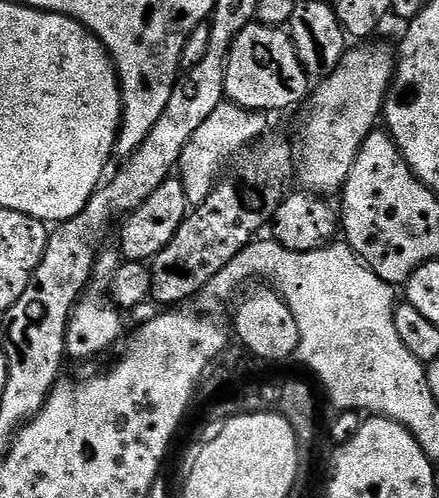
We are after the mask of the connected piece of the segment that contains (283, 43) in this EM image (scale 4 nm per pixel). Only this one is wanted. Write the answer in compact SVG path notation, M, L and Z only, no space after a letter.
M252 23L237 35L237 39L231 48L231 54L227 57L227 70L225 71L225 97L234 105L240 105L246 109L260 109L262 113L274 114L274 109L291 109L308 100L309 78L299 56L295 50L295 44L291 41L290 32L286 28L275 29L271 25Z

